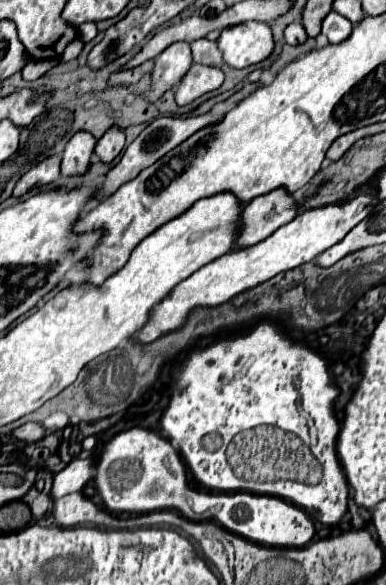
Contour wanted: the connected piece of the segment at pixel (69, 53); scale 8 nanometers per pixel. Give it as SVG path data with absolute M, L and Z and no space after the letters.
M72 40L68 46L66 46L66 50L64 50L64 54L62 54L62 60L64 62L68 62L68 60L74 60L78 54L80 54L80 50L82 50L82 40Z

